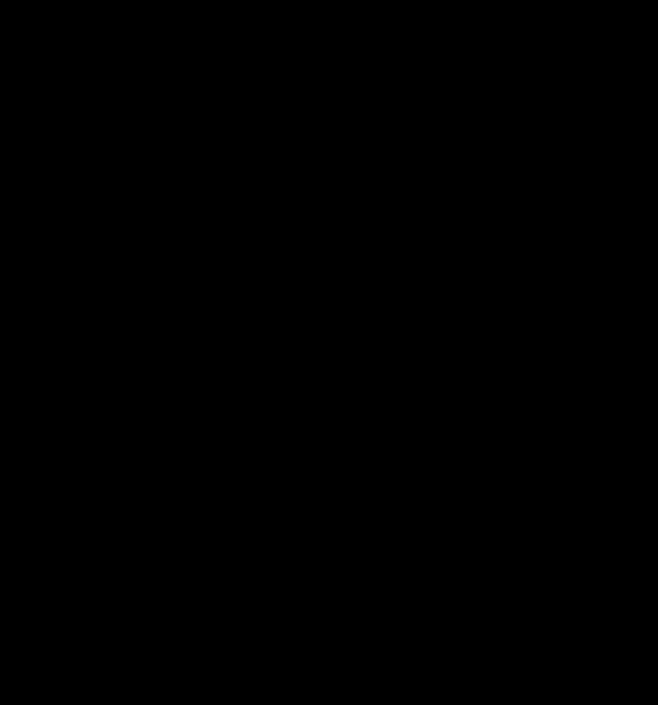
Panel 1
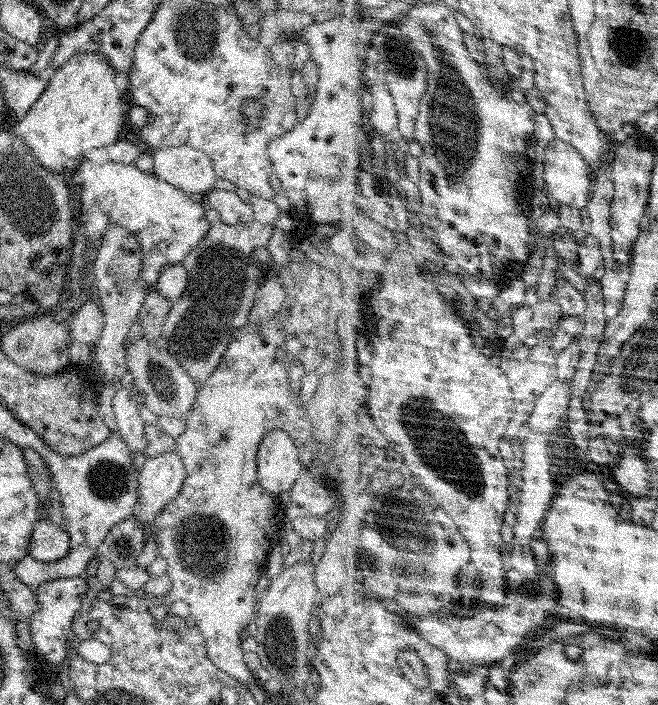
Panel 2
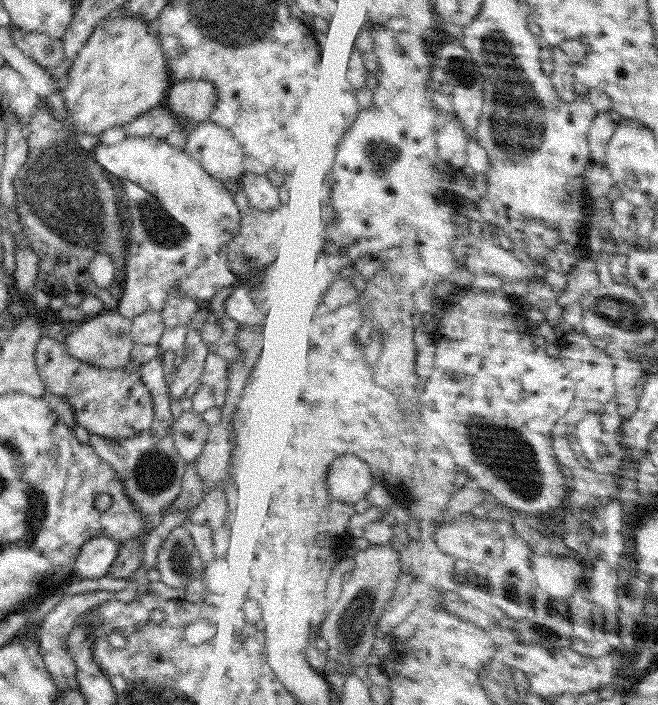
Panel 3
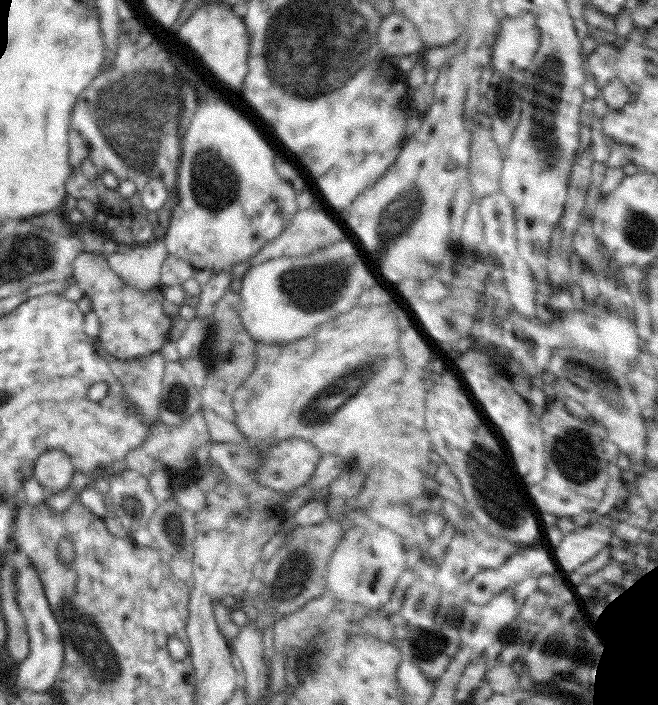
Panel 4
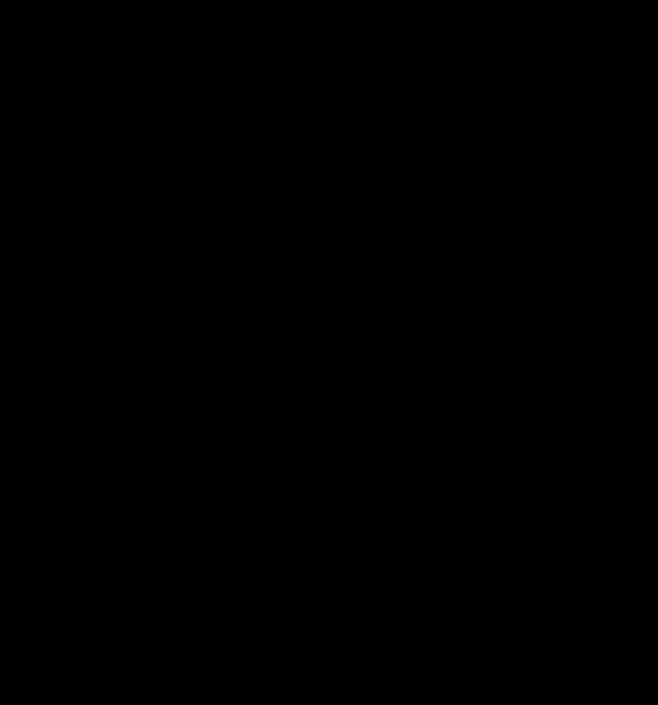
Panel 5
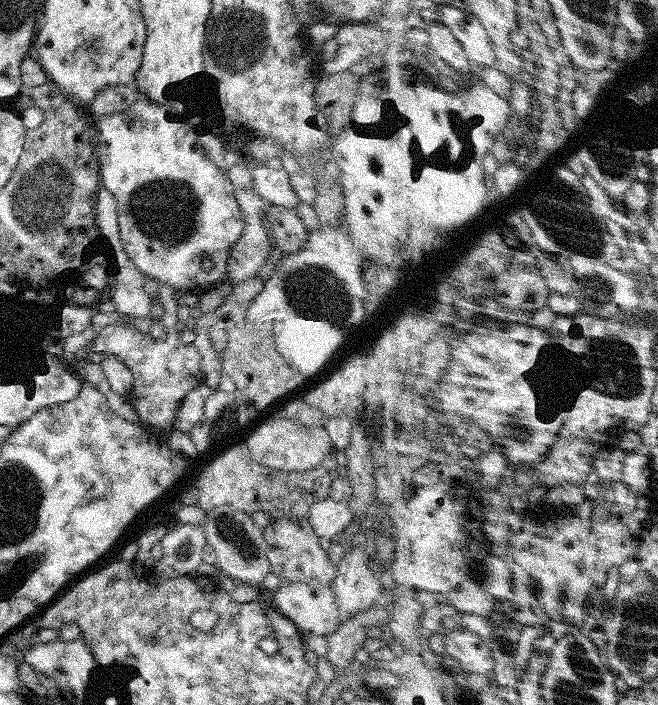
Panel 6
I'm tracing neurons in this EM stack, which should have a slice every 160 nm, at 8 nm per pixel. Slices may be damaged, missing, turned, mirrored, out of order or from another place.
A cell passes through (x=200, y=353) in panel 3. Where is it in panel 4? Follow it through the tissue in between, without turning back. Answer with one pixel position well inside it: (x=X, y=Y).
(x=218, y=286)

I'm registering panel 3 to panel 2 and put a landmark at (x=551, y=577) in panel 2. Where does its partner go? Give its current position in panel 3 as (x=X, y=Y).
(x=650, y=618)

